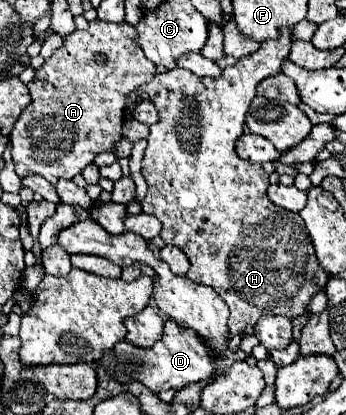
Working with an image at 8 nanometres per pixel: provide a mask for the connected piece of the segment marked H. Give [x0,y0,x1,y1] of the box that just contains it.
[141,27,327,333]

